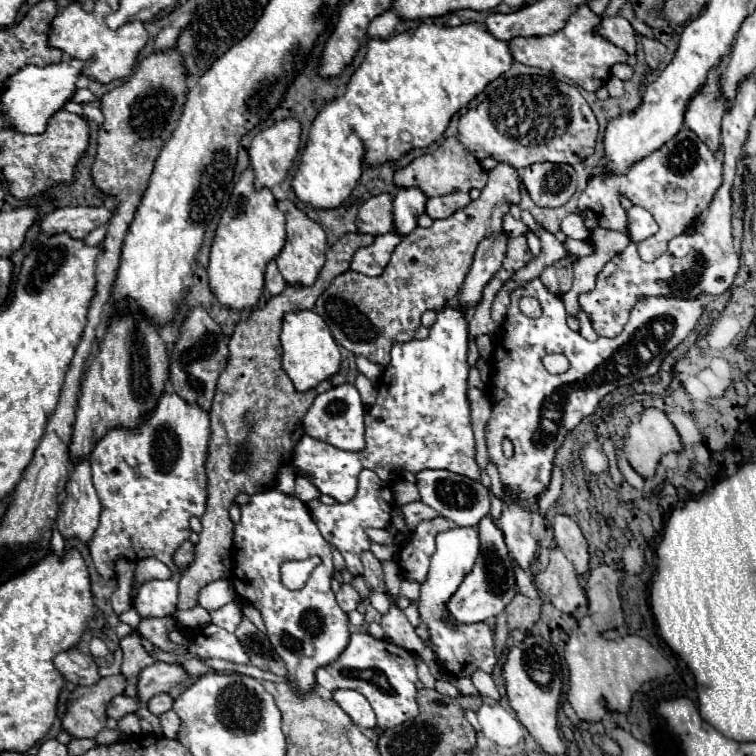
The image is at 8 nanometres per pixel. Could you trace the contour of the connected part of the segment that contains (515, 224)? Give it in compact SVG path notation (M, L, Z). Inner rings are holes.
M510 213L504 215L504 231L508 237L518 237L526 231L526 225L520 219L514 219Z

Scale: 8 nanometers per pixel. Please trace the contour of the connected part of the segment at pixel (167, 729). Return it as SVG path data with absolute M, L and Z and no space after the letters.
M166 711L160 715L160 721L162 721L162 733L168 739L176 739L176 733L180 727L180 717L174 711Z

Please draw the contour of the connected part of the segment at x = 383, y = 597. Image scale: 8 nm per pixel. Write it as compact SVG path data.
M372 591L370 593L370 601L372 601L372 605L384 615L386 611L388 611L388 607L390 607L390 599L388 599L388 593L386 591L382 591L382 593L376 593L376 591Z

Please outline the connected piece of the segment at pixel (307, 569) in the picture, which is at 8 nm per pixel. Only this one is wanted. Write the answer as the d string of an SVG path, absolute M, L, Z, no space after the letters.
M312 556L305 560L288 561L280 567L280 575L282 575L282 585L286 589L302 589L306 585L312 571L321 563L318 556Z

